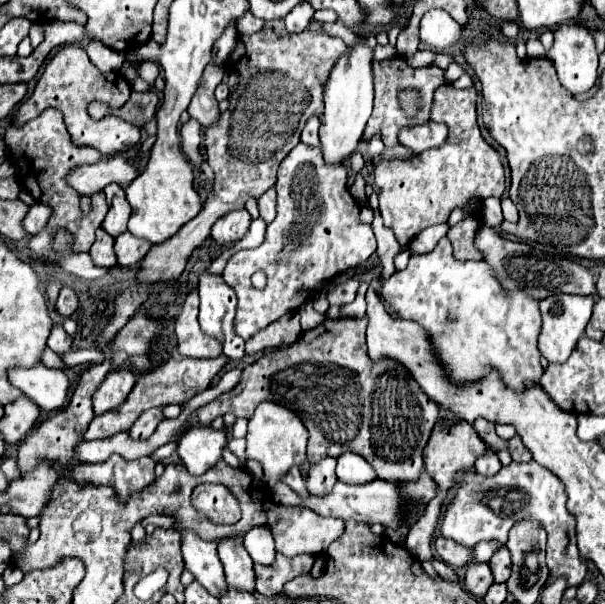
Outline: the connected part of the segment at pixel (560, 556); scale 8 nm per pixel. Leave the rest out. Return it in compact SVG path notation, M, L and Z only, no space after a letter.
M535 460L519 464L519 462L511 462L509 466L503 466L493 478L479 478L475 472L469 472L461 484L459 490L451 502L451 506L447 508L443 522L441 522L441 534L447 540L459 542L461 546L475 546L481 540L497 540L499 544L507 542L507 534L511 530L511 526L515 526L515 522L519 518L535 518L537 522L543 524L543 528L547 530L547 566L549 566L549 580L547 584L555 582L557 578L567 578L569 586L579 586L585 580L587 574L587 560L581 558L579 548L577 548L577 538L575 538L575 516L567 510L567 496L563 490L561 480L549 472L547 468L539 466Z

